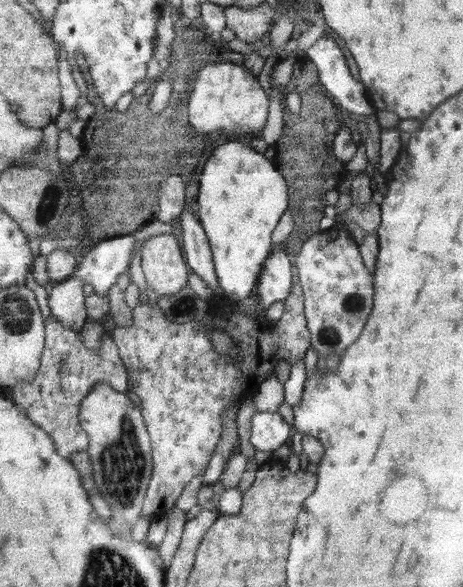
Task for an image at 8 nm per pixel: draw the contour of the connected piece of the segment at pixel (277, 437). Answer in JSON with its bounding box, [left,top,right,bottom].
[252,411,290,452]

